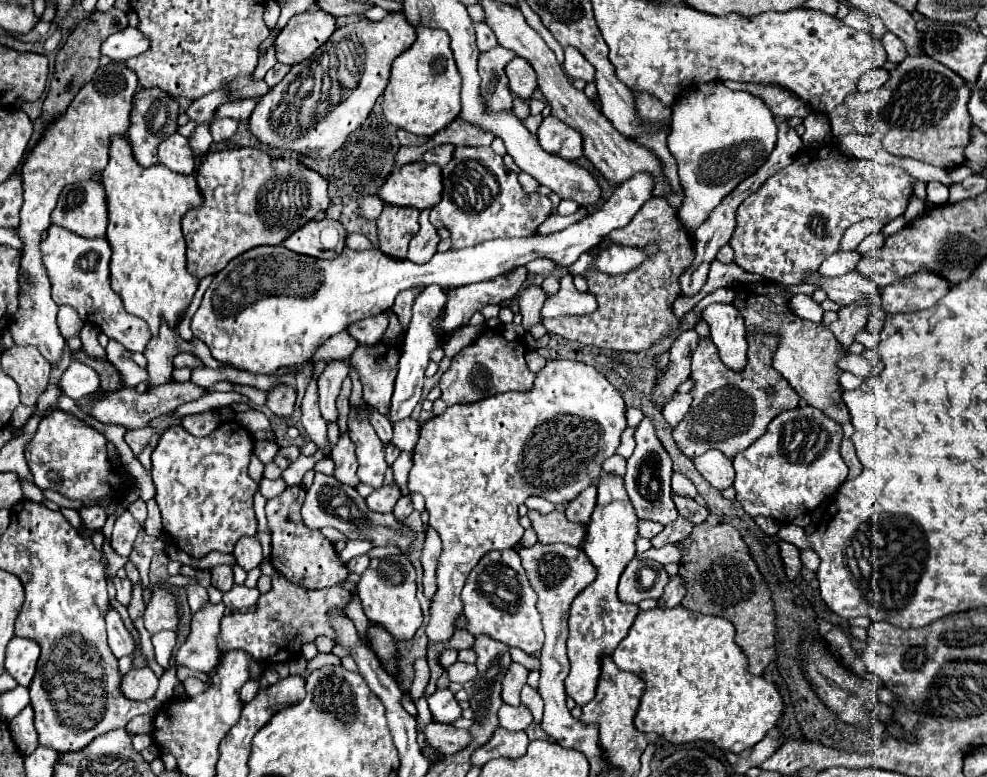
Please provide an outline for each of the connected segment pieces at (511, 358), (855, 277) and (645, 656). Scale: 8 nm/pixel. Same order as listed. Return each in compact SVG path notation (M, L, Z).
M493 329L483 331L471 345L467 345L453 357L451 367L441 375L439 387L443 393L433 403L433 413L441 415L449 405L473 403L493 393L531 389L535 375L525 365L525 353L527 353L527 345L523 339L507 341L501 331L493 331Z
M813 271L813 273L805 275L805 283L817 285L819 289L823 289L827 293L827 297L831 301L835 301L839 305L851 305L859 297L865 297L871 303L871 317L867 321L867 331L877 335L883 329L883 319L887 313L881 309L883 307L881 293L869 277L865 277L857 271L845 273L841 277L825 277L819 271Z
M683 605L641 611L629 629L629 635L613 651L613 661L619 669L633 671L645 681L635 727L643 733L659 733L675 745L707 739L725 751L741 753L759 743L783 713L783 697L777 685L749 673L747 657L735 643L735 627L723 617L703 615Z

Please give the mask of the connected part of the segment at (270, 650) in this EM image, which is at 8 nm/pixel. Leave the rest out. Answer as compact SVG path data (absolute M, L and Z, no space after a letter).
M273 575L273 589L259 597L259 605L253 613L234 612L221 619L219 649L243 649L255 657L257 663L289 663L297 659L299 649L307 641L315 641L317 635L333 639L333 629L327 619L331 607L345 607L351 593L343 587L331 587L327 591L305 591L299 585L291 585L283 575Z

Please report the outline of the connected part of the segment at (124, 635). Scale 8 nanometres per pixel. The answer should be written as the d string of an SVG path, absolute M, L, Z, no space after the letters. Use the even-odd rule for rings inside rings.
M109 607L109 611L107 611L107 637L109 637L109 647L117 659L133 653L133 649L135 649L133 637L125 629L121 615L113 607Z

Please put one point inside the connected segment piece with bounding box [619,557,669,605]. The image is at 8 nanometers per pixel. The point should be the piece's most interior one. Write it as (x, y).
(630, 589)

